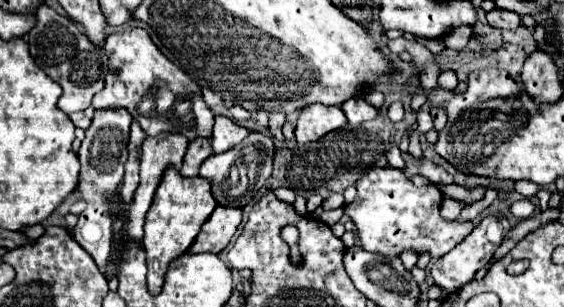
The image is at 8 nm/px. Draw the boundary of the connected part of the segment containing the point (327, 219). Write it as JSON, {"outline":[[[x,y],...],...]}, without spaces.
{"outline":[[[345,206],[332,211],[323,211],[320,215],[320,221],[323,221],[323,223],[331,227],[339,222],[340,218],[344,215],[344,211]]]}

